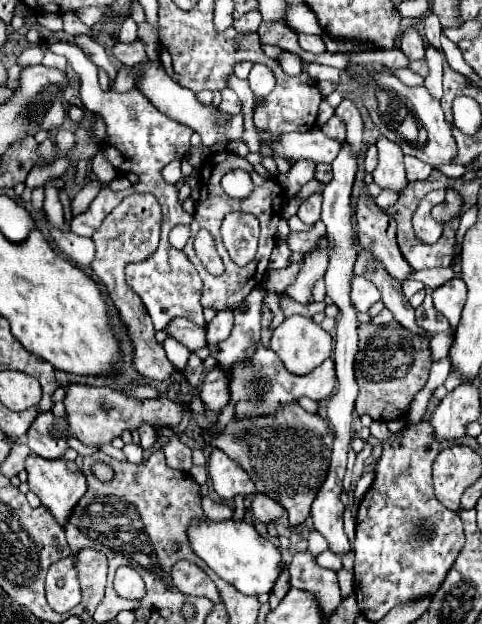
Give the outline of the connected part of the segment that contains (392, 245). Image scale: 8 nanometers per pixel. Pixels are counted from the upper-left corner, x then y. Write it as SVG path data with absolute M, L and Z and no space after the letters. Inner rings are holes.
M365 196L357 204L357 238L359 246L371 250L385 266L385 270L399 282L405 282L413 268L405 262L397 240L395 220L375 206L373 198Z

